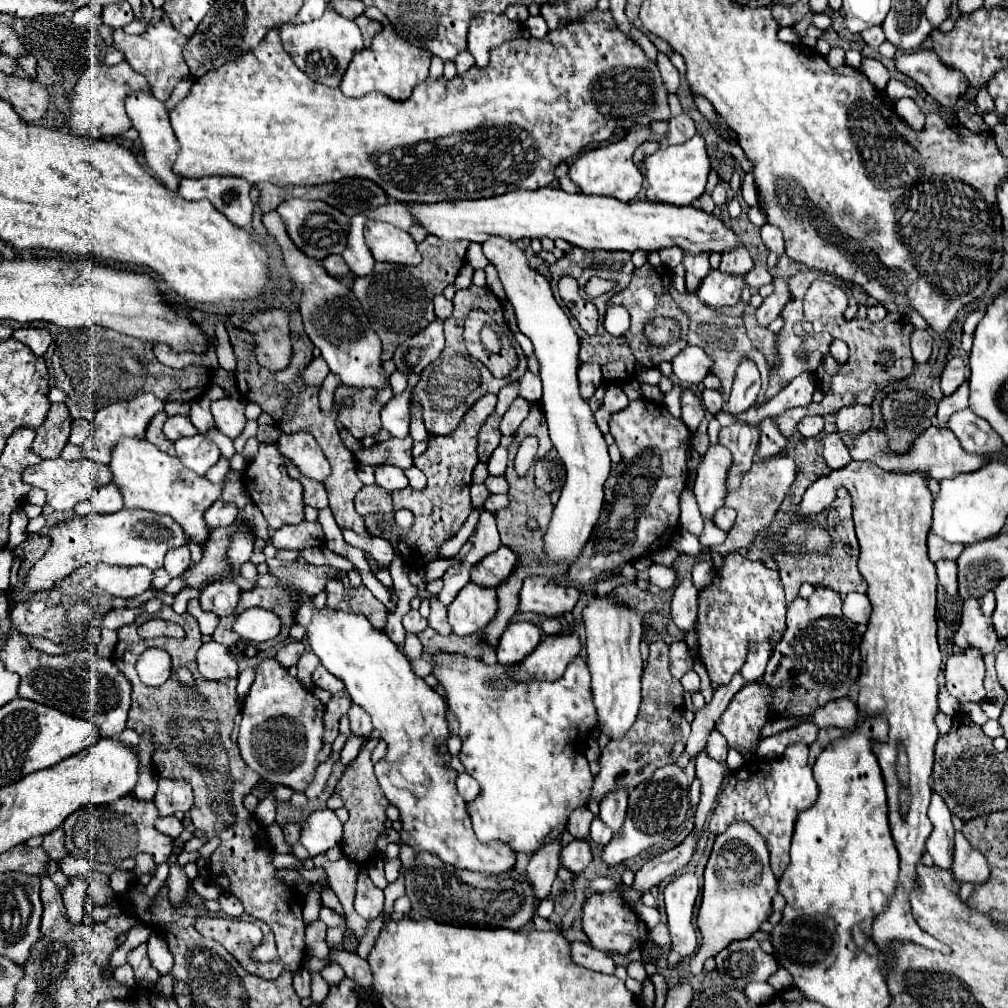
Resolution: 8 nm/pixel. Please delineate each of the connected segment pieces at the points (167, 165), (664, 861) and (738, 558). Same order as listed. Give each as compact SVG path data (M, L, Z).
M139 91L139 93L133 93L133 95L127 97L127 115L129 115L129 119L133 121L133 127L139 131L147 165L151 167L151 171L155 173L155 177L157 177L171 193L177 193L179 175L173 173L173 163L175 163L175 157L177 157L177 151L179 151L179 143L177 143L177 139L175 139L175 133L173 133L173 127L171 127L171 123L169 123L169 115L165 113L163 103L157 101L151 93Z
M691 831L681 845L677 845L675 849L669 849L665 853L655 855L653 859L649 859L635 873L633 889L639 889L643 893L651 891L651 887L659 885L665 877L671 877L671 875L679 873L681 869L685 869L685 865L689 865L691 857L693 857L695 845L697 845L697 835L695 835L695 831Z
M729 553L723 561L723 567L715 573L711 585L699 591L699 659L709 671L709 677L715 685L725 685L731 677L743 667L747 659L747 649L751 643L761 643L765 639L777 639L777 633L785 631L785 591L779 581L779 573L767 569L759 561L749 561L741 553Z

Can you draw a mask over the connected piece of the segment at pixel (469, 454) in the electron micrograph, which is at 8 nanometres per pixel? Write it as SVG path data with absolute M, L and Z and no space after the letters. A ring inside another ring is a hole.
M483 395L475 401L475 405L465 413L457 429L443 437L431 437L429 447L421 457L415 457L415 467L427 475L427 487L423 491L401 489L393 491L393 511L409 509L415 515L411 529L397 527L393 515L385 515L387 529L381 531L381 537L387 537L395 553L399 553L409 569L425 567L429 561L439 559L441 545L451 539L461 525L467 521L471 513L471 473L477 465L477 435L485 419L493 413L497 403L497 395Z

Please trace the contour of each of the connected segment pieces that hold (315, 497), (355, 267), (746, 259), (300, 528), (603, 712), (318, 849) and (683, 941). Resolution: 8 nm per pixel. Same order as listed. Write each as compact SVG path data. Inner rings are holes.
M287 461L287 471L293 479L299 479L299 483L305 487L305 505L309 505L313 509L325 509L327 507L327 491L323 487L323 483L317 483L313 479L303 477L289 461Z
M355 215L351 219L351 231L349 231L347 247L341 253L341 257L345 259L345 263L349 265L349 269L351 269L351 273L355 277L365 277L375 265L375 259L369 253L369 249L365 245L365 239L363 239L363 225L365 225L365 221L367 219L363 215Z
M737 247L721 257L719 271L725 271L729 275L745 275L751 271L751 267L753 267L753 259L749 257L749 251L745 247Z
M303 521L299 525L285 525L277 531L273 531L271 541L275 549L295 549L303 551L307 547L319 547L325 541L323 529L319 523Z
M591 597L581 615L587 633L587 665L591 671L593 701L599 713L599 729L611 739L621 739L633 725L641 703L643 659L639 643L645 615L637 615L637 611L629 611L629 607L617 607L609 597Z
M319 809L307 817L301 829L301 843L309 851L309 855L315 857L331 847L337 847L341 843L341 833L343 825L335 811Z
M691 871L677 875L665 887L667 927L671 933L671 951L667 957L669 969L681 967L683 961L697 949L697 935L693 925L693 907L697 893L699 883Z

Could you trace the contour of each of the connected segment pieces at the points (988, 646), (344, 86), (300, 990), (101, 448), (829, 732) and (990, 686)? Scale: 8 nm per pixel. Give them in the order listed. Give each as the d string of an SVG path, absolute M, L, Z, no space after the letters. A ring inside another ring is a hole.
M965 599L961 625L953 637L953 643L961 649L967 649L967 645L979 647L983 653L991 653L999 643L993 623L981 613L977 599Z
M369 7L365 11L367 17L379 21L383 25L383 31L379 31L375 37L373 37L373 43L369 49L363 49L359 51L357 55L353 55L353 61L349 63L349 69L341 81L341 91L345 97L363 97L371 91L381 91L383 95L395 99L395 101L403 101L411 95L413 87L419 83L419 81L425 81L427 75L429 75L429 61L431 61L431 53L417 47L417 45L411 45L409 41L401 39L393 27L389 27L389 21L387 17L375 9L375 7Z
M301 969L301 971L295 973L293 985L295 985L297 995L299 995L303 1001L309 999L309 995L311 995L311 977L309 977L309 971L307 971L307 969Z
M143 393L143 395L135 397L135 399L131 399L129 403L113 403L113 405L103 407L101 411L97 411L97 415L95 415L95 427L93 427L89 439L83 445L85 457L89 457L89 459L93 459L97 463L107 465L109 459L111 459L111 451L113 451L115 443L119 439L123 439L123 437L143 439L147 425L151 423L151 419L159 411L163 411L163 407L165 407L165 403L161 399L157 399L153 393Z
M821 729L821 731L817 733L817 739L811 743L809 763L813 765L815 759L817 759L817 755L819 755L827 745L829 745L829 741L831 741L831 739L837 739L837 737L841 737L841 735L843 735L841 729Z
M995 651L991 655L985 655L985 665L987 665L987 677L985 677L987 699L999 707L999 701L1005 701L1005 691L999 687L995 677Z

